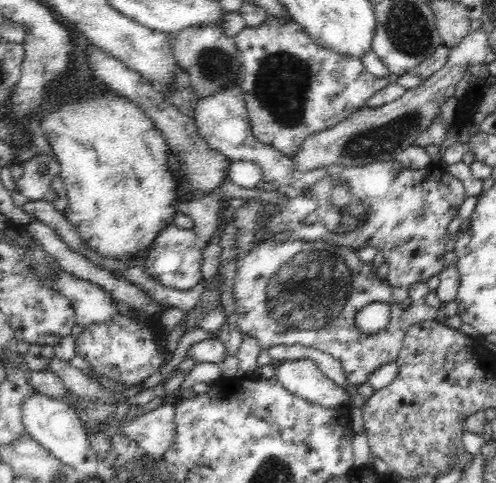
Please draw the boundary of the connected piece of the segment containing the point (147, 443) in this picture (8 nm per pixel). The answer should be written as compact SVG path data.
M176 375L164 384L164 393L160 395L162 403L156 408L136 417L133 421L124 422L122 435L136 440L142 453L148 454L152 458L160 459L166 452L166 447L170 444L170 440L174 438L174 405L168 401L168 398L175 395L175 390L181 386L181 382L185 376Z

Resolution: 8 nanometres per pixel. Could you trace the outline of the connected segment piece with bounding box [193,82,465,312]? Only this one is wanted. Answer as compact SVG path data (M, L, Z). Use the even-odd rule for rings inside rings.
M232 82L232 84L228 84L228 86L222 86L222 88L218 88L216 92L212 95L208 95L204 97L202 100L196 105L194 109L194 123L197 126L197 133L212 147L217 151L220 151L226 158L232 161L241 161L247 160L252 161L260 167L262 167L262 174L264 182L268 182L271 185L272 189L278 188L279 190L283 190L288 194L291 194L292 198L288 202L284 202L280 204L283 207L283 211L280 215L272 214L272 221L267 225L268 232L270 234L275 234L276 232L291 230L293 231L292 237L296 239L302 239L306 241L315 241L315 240L326 240L328 242L336 243L336 244L344 244L356 251L360 250L361 248L367 246L376 246L378 250L384 250L384 260L389 262L389 271L387 273L387 281L392 285L393 288L393 297L395 300L396 307L400 310L406 312L410 308L413 308L412 304L412 297L410 293L411 284L424 281L430 276L434 276L438 274L446 265L449 263L450 257L450 242L448 240L448 232L447 226L451 221L451 218L454 216L456 210L458 209L459 205L465 199L464 197L464 184L458 177L448 173L446 168L442 166L440 163L430 162L422 169L409 169L406 167L401 167L400 163L397 160L389 160L389 161L378 161L378 162L371 162L365 164L362 167L338 167L338 166L328 166L328 168L320 168L318 170L310 170L310 172L292 172L292 159L290 156L280 156L277 154L275 150L272 150L269 146L264 146L261 142L258 142L251 134L249 129L249 120L247 115L247 108L245 105L244 100L244 92L239 82Z

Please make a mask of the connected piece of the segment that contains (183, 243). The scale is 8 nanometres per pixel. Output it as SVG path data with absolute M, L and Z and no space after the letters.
M168 224L156 233L151 243L143 250L128 255L125 262L129 266L141 266L148 278L153 278L164 288L184 290L194 286L202 276L200 263L202 260L202 249L198 247L197 236L194 230L177 227L176 224Z

